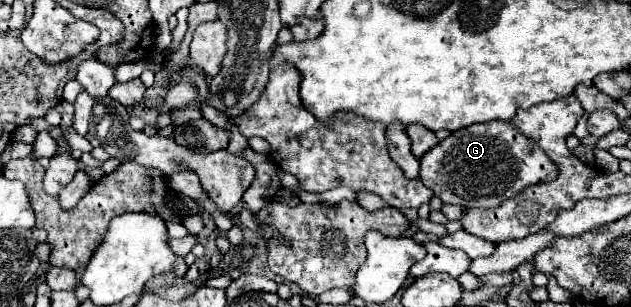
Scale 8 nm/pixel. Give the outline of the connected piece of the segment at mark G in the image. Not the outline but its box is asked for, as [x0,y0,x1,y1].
[421,121,555,207]

